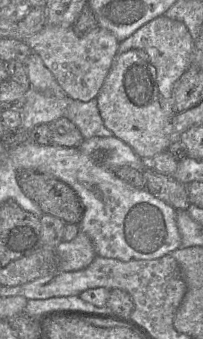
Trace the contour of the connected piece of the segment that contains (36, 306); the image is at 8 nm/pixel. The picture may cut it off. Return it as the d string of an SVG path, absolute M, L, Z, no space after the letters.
M66 296L42 300L28 300L25 307L25 313L29 316L36 317L37 319L42 319L52 313L71 309L107 313L113 312L108 310L107 307L94 306L93 304L82 300L79 296Z

